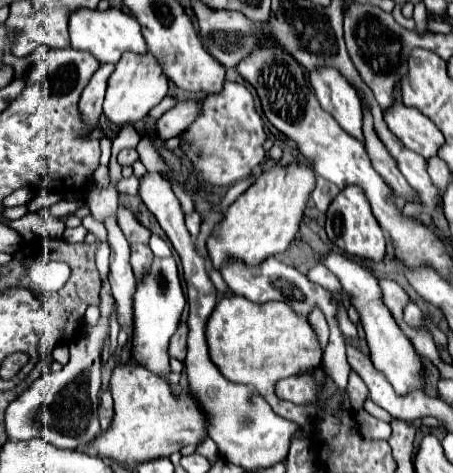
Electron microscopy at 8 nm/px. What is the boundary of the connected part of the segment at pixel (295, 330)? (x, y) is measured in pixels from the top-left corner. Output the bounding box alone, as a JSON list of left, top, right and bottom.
[207,295,337,425]

